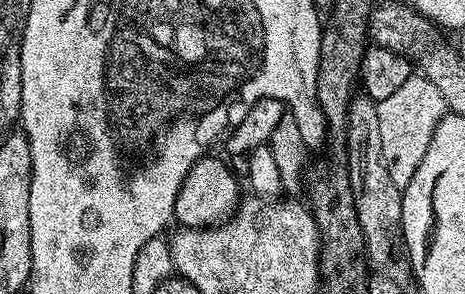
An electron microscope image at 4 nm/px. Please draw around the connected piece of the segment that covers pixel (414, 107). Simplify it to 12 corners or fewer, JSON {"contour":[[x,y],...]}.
{"contour":[[413,76],[378,99],[383,163],[403,191],[448,108]]}

